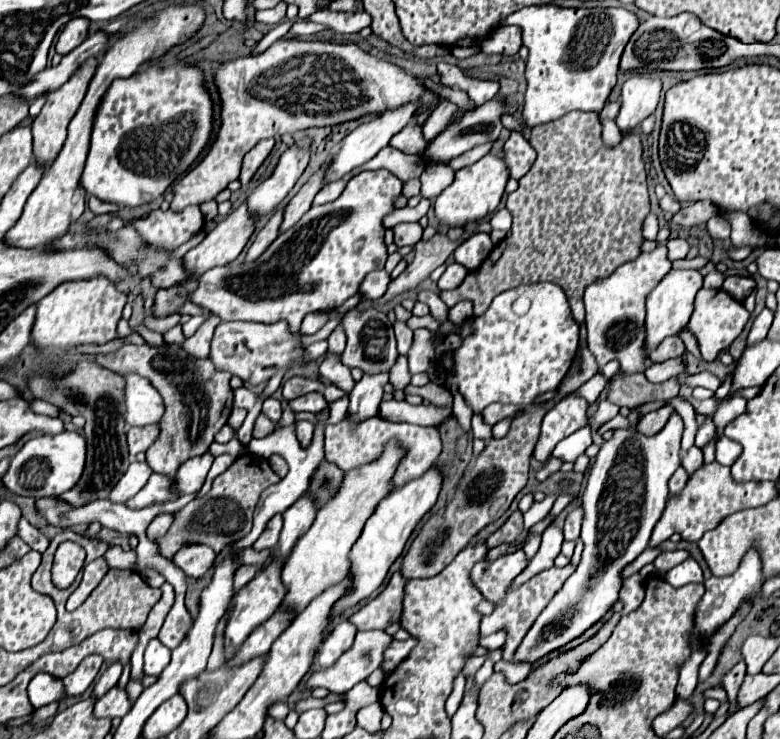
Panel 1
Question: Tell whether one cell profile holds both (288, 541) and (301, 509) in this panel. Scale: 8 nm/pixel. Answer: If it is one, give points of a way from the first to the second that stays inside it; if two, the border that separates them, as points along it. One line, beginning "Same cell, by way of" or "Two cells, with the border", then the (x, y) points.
Same cell, by way of (292, 524)

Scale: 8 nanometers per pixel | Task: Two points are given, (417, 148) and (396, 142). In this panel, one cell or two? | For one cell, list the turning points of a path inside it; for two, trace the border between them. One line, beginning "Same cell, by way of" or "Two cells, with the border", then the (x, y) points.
Same cell, by way of (407, 141)

